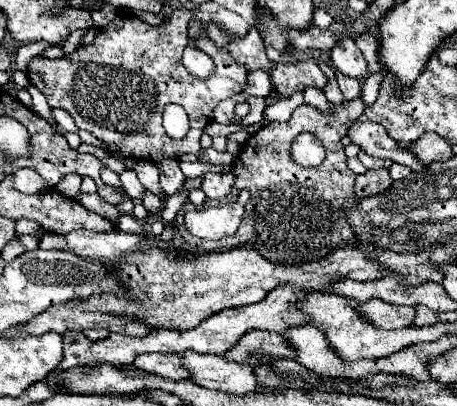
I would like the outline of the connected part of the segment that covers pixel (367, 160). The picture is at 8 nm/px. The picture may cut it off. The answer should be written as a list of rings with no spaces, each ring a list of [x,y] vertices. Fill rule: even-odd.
[[[360,149],[358,157],[360,157],[360,161],[362,161],[368,169],[380,169],[380,167],[386,167],[386,169],[388,169],[388,167],[392,165],[392,161],[390,161],[390,159],[376,159],[376,157],[368,155],[364,149]]]

